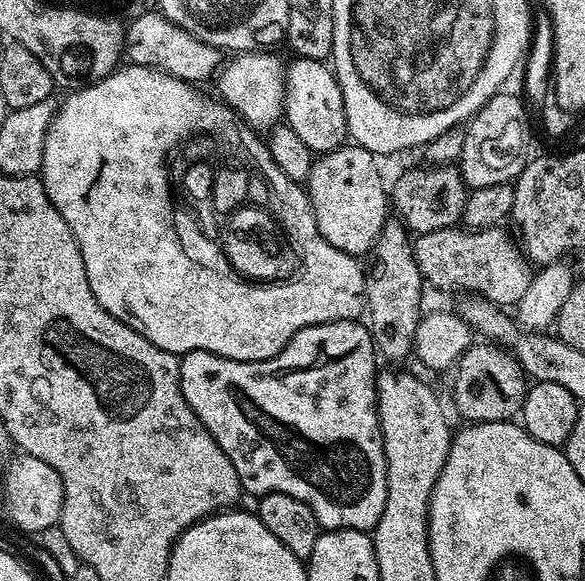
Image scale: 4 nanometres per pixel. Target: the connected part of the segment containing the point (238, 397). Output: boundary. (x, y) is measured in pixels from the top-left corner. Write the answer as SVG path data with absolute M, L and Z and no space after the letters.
M357 319L348 321L332 321L324 325L312 325L300 329L284 345L276 357L264 361L232 361L219 355L213 355L207 351L189 351L181 356L178 368L180 369L180 389L184 393L184 401L196 413L196 417L212 433L216 445L224 449L228 461L236 469L236 477L240 481L243 492L248 496L261 497L268 493L288 493L288 497L296 497L296 501L304 501L308 509L316 517L319 528L327 531L353 531L373 532L374 526L380 521L380 513L384 513L384 501L386 500L386 458L384 457L384 445L382 444L382 430L378 424L378 394L376 393L376 372L380 363L376 358L374 336L370 334L369 326Z

